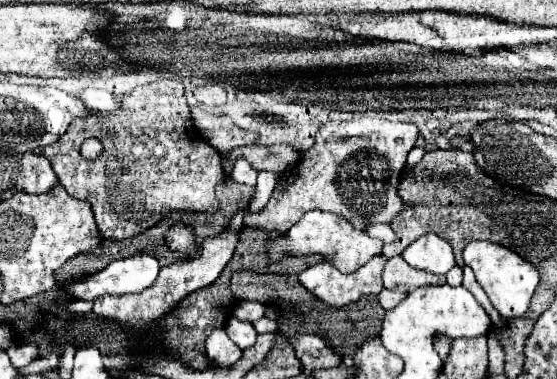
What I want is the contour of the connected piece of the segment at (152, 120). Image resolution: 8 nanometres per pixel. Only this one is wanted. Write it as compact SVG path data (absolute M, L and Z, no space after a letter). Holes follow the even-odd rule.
M163 71L153 83L135 87L131 93L121 95L119 101L123 107L115 115L103 113L103 117L93 115L89 119L73 119L71 125L77 125L77 129L69 127L57 143L43 147L43 155L51 161L59 183L69 191L69 195L75 197L75 193L87 193L89 203L93 203L93 213L101 235L105 239L129 239L177 211L217 211L219 203L215 199L215 185L225 177L221 155L203 137L197 137L199 131L193 125L179 73ZM87 137L97 137L105 145L105 153L95 161L89 161L79 153L79 147Z

